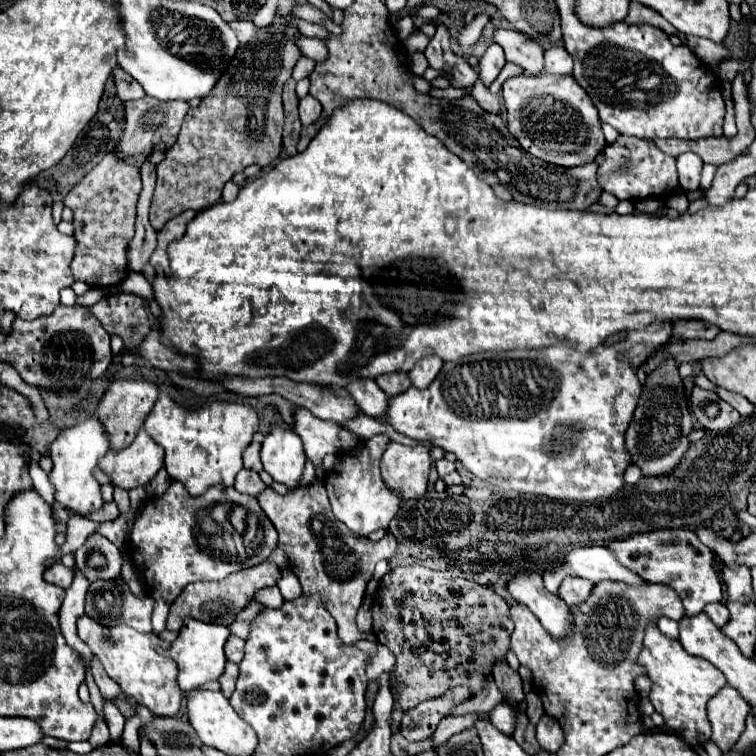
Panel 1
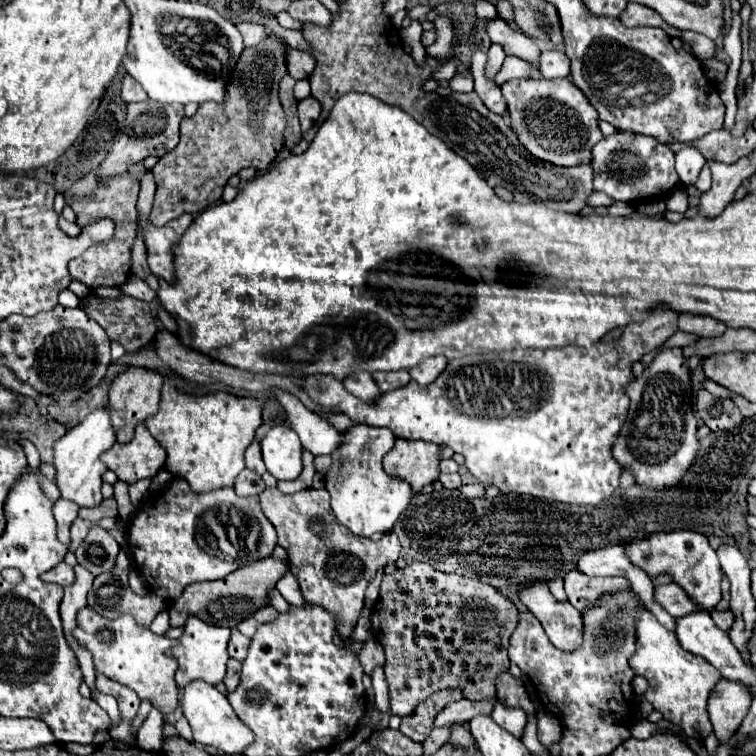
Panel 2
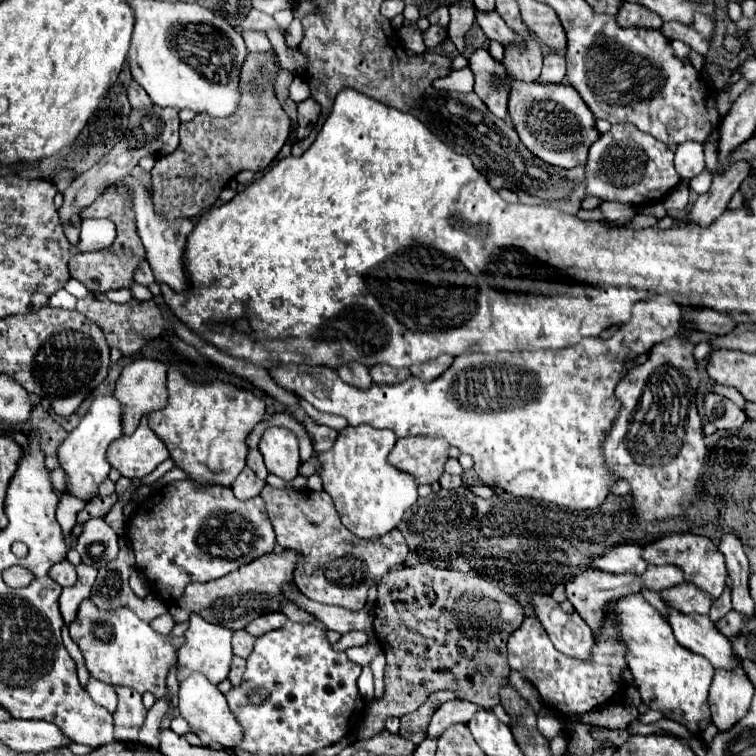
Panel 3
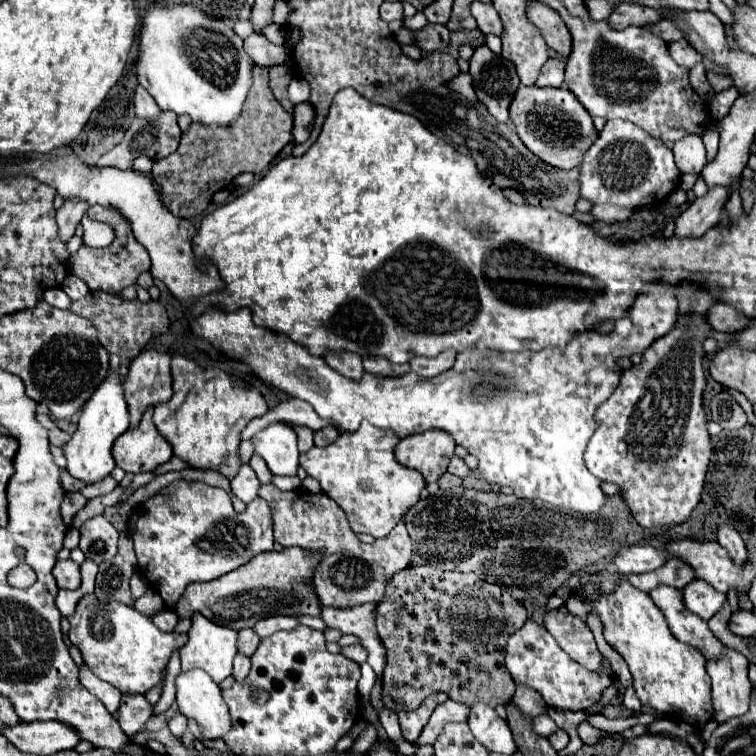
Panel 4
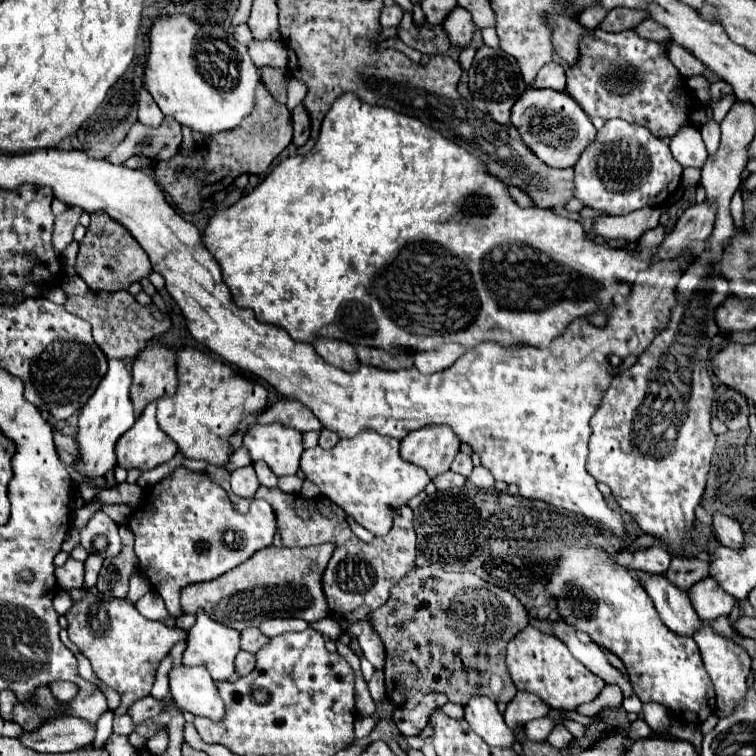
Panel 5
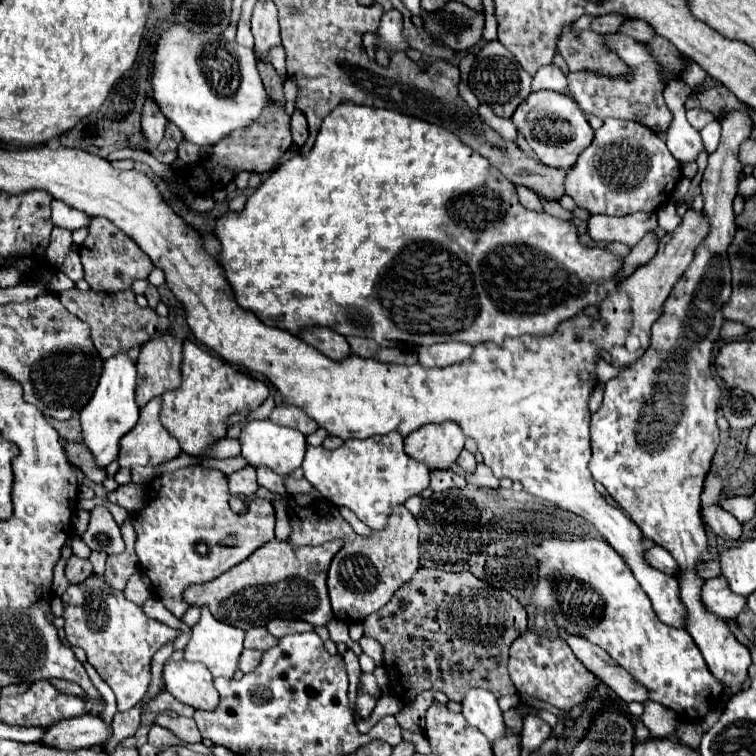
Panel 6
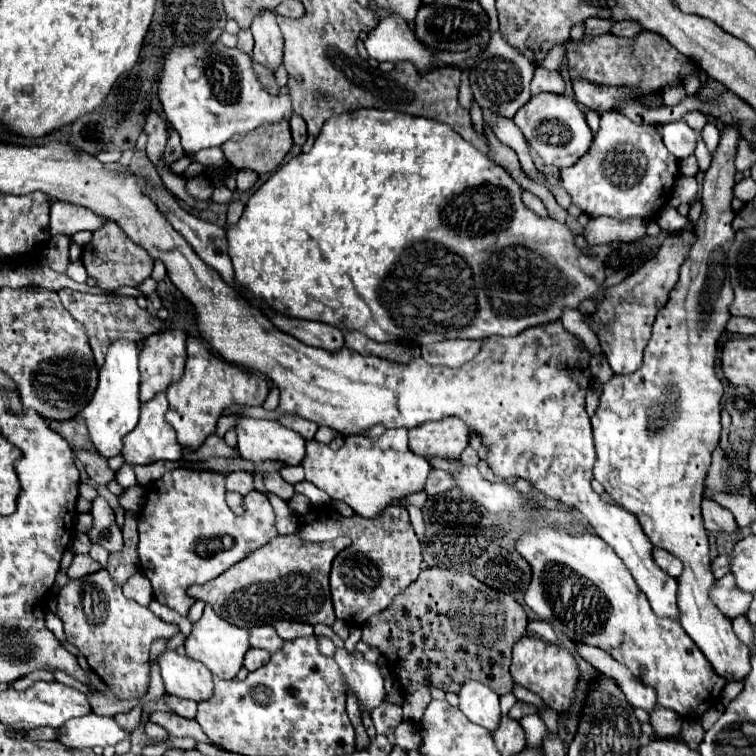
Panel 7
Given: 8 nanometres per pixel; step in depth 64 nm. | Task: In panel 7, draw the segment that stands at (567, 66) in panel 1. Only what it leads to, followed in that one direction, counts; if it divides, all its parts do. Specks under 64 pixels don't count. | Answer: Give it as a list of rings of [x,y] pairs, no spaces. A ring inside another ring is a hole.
[[[536,68],[534,80],[532,80],[532,94],[540,92],[554,92],[554,94],[564,94],[564,78],[560,72],[550,72],[546,68]]]

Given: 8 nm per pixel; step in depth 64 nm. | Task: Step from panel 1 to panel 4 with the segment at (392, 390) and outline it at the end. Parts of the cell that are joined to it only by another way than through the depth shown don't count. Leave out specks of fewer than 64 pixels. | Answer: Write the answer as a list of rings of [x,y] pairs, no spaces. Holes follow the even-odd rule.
[[[364,360],[366,372],[374,376],[404,376],[410,370],[410,364],[392,364],[388,360]]]

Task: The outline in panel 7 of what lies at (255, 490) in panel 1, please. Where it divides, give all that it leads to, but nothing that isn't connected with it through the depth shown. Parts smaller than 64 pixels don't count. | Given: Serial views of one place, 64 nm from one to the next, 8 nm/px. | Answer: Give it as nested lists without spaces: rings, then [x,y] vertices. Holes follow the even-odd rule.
[[[238,470],[238,472],[230,472],[226,476],[226,490],[230,492],[238,492],[242,496],[250,494],[254,490],[254,472],[248,470]]]

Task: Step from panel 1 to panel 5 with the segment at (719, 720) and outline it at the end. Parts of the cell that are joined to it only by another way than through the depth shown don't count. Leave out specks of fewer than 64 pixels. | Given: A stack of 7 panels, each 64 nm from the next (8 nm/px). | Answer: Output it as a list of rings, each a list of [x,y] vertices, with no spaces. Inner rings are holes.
[[[704,624],[704,628],[700,632],[696,632],[694,636],[700,652],[702,652],[702,660],[704,660],[704,668],[708,672],[708,676],[714,682],[714,690],[716,690],[716,716],[724,718],[728,714],[732,714],[732,710],[746,698],[746,678],[750,674],[750,656],[746,652],[742,652],[742,648],[738,644],[734,644],[728,638],[722,638],[720,634],[716,634],[708,624]]]

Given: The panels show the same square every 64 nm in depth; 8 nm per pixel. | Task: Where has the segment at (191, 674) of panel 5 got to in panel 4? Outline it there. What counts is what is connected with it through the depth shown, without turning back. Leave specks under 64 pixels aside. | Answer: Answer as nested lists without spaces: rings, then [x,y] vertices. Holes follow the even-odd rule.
[[[190,670],[176,678],[176,704],[178,710],[190,718],[196,720],[196,724],[202,728],[204,740],[224,740],[224,736],[232,730],[232,720],[228,714],[228,706],[220,694],[218,684],[204,672],[204,670]]]

